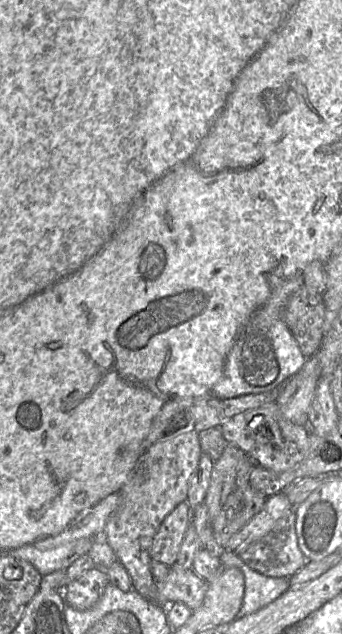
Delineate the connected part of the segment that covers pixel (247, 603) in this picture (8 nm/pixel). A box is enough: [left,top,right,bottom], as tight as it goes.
[220,551,290,618]

